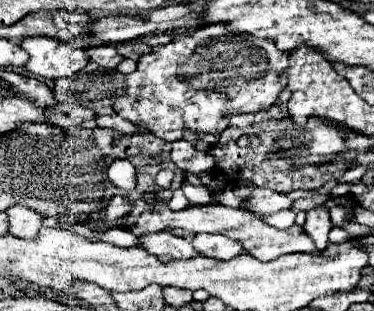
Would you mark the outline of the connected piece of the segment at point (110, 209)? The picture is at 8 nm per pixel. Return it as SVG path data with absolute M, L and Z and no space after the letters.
M116 195L112 201L110 201L110 205L106 207L106 219L108 221L114 221L114 219L120 219L120 217L124 217L124 215L128 215L130 213L130 203L124 199L124 197L120 197L120 195Z

